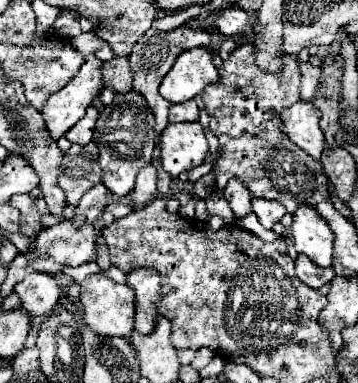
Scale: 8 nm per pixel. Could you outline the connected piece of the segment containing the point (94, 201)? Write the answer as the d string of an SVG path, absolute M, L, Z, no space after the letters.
M99 182L97 186L93 186L79 202L79 210L75 214L77 222L95 222L95 218L99 218L107 206L107 198L109 198L109 190L105 188L103 182Z

